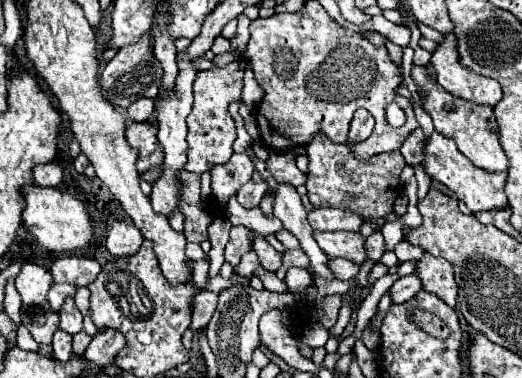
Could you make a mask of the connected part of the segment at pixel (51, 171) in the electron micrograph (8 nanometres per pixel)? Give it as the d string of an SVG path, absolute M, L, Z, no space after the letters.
M58 161L34 167L34 181L40 187L58 187L62 183L62 177L64 177L64 169Z

